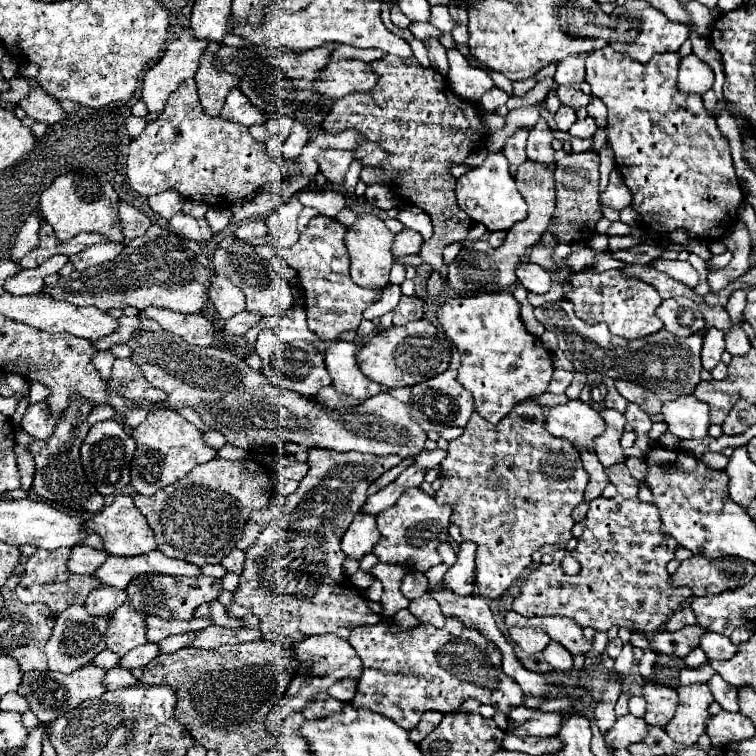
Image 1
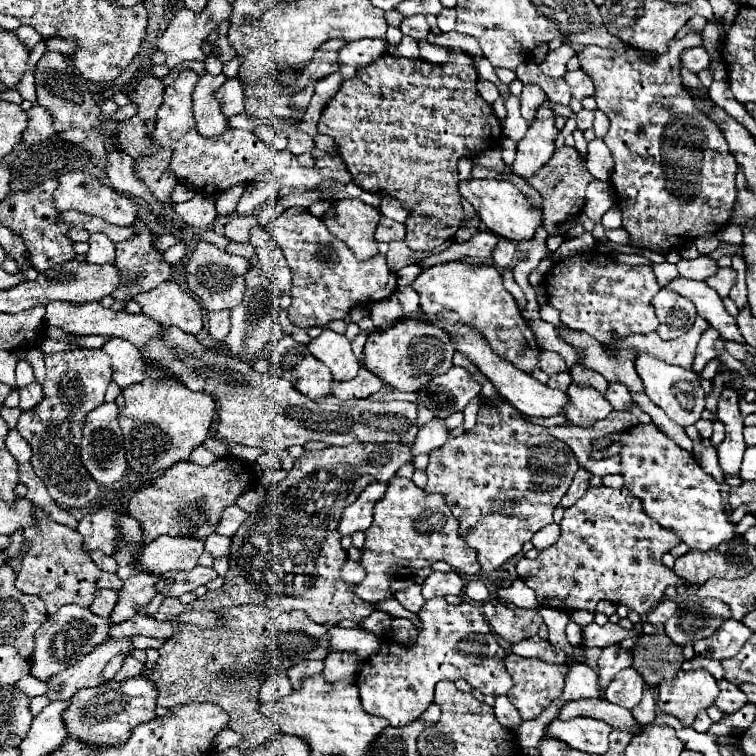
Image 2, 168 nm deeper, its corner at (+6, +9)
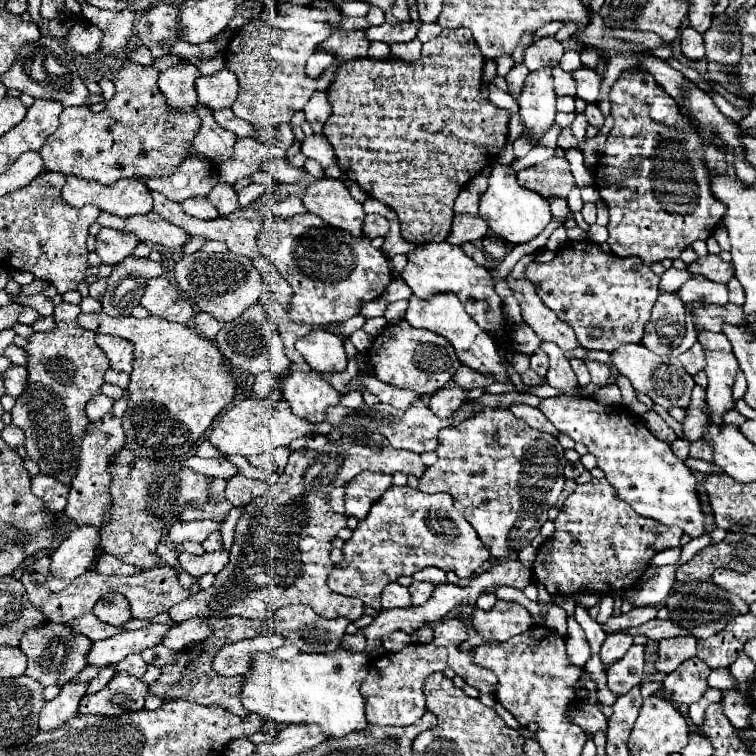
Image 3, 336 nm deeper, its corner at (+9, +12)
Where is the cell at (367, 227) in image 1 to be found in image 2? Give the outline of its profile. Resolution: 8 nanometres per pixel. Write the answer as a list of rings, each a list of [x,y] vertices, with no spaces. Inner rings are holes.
[[[341,197],[333,201],[323,221],[333,235],[349,245],[357,259],[371,259],[377,255],[377,241],[373,235],[379,217],[379,211],[361,199]]]

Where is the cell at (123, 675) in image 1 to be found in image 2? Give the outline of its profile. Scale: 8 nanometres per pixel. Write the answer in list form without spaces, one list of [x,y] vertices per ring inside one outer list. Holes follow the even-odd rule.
[[[129,655],[129,657],[125,659],[125,663],[123,663],[121,671],[115,675],[115,679],[119,681],[119,679],[135,677],[135,675],[141,675],[141,671],[143,671],[143,663],[141,663],[141,661],[137,661],[137,659],[133,659],[133,657]]]

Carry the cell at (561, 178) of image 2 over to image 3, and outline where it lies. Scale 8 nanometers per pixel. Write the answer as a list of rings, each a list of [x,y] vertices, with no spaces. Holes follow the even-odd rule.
[[[552,156],[536,166],[518,172],[518,182],[530,190],[536,190],[546,200],[552,196],[566,198],[572,188],[576,188],[570,164],[564,156]]]

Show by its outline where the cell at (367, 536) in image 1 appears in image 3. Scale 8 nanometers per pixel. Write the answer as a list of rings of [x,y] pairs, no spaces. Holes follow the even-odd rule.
[[[362,472],[348,482],[346,490],[346,516],[354,516],[358,520],[368,516],[370,506],[392,486],[392,478],[388,474],[372,474]]]

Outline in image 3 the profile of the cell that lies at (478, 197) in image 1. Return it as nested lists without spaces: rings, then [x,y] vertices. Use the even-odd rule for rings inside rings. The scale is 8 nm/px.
[[[494,166],[492,176],[488,178],[488,188],[480,196],[480,218],[486,220],[490,230],[510,244],[524,244],[536,238],[552,220],[548,200],[536,192],[522,188],[516,180],[516,174],[510,166]]]

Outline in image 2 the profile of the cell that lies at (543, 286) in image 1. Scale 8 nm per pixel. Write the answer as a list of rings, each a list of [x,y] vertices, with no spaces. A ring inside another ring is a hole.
[[[499,239],[499,243],[497,243],[497,247],[493,249],[493,255],[491,255],[491,259],[493,259],[493,265],[499,269],[505,269],[505,267],[511,267],[511,255],[515,255],[517,253],[517,247],[515,247],[515,243],[511,243],[511,241],[507,241],[507,239]]]

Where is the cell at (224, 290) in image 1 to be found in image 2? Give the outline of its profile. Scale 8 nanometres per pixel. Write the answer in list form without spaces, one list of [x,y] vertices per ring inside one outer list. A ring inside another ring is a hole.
[[[201,241],[187,261],[185,281],[187,281],[187,287],[195,293],[195,297],[203,303],[207,311],[223,311],[223,309],[231,311],[233,307],[237,307],[243,301],[245,275],[249,273],[249,269],[251,269],[249,259],[227,255],[225,251],[217,249],[215,245]]]

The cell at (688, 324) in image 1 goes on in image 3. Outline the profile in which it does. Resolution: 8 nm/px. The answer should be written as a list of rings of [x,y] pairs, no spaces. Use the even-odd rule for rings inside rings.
[[[660,292],[652,318],[646,324],[642,344],[656,352],[664,354],[668,348],[680,346],[686,334],[686,302],[678,300],[676,292]]]

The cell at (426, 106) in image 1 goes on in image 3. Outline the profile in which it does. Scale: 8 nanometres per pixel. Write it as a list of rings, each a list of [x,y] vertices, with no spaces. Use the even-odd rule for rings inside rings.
[[[468,28],[445,29],[434,40],[423,43],[421,57],[415,62],[406,62],[405,60],[394,60],[387,58],[383,60],[374,60],[374,58],[363,57],[358,60],[346,60],[338,66],[338,74],[336,80],[332,82],[332,86],[326,92],[326,98],[332,106],[332,116],[328,118],[328,122],[324,124],[322,134],[328,138],[328,142],[334,146],[336,152],[336,160],[338,166],[342,170],[342,174],[346,174],[352,182],[356,182],[368,196],[384,202],[386,206],[390,206],[398,218],[400,218],[400,230],[406,242],[412,244],[428,244],[428,242],[442,242],[452,226],[452,206],[454,200],[458,196],[458,192],[462,190],[462,186],[466,182],[470,182],[470,178],[474,178],[486,164],[490,164],[496,154],[500,152],[500,148],[506,144],[506,134],[508,134],[508,112],[496,108],[494,104],[490,104],[488,100],[482,98],[480,94],[480,84],[482,84],[482,66],[484,66],[484,58],[474,42],[474,38],[466,36],[472,34]]]

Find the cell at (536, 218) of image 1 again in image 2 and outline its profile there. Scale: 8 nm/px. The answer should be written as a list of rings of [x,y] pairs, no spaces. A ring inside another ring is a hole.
[[[545,99],[539,109],[535,121],[529,125],[525,137],[517,143],[517,157],[511,165],[515,173],[523,179],[529,179],[535,175],[553,155],[555,151],[555,139],[559,135],[559,129],[555,127],[555,113],[553,103]]]

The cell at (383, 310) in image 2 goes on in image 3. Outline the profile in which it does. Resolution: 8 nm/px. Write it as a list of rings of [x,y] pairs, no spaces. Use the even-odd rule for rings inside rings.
[[[378,316],[378,318],[370,318],[370,320],[366,320],[366,324],[362,326],[368,334],[372,334],[372,336],[376,336],[378,332],[382,332],[382,328],[388,324],[388,320],[384,318],[384,316]]]

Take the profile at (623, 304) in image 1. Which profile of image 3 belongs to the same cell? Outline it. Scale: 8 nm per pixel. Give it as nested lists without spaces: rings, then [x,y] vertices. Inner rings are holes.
[[[592,240],[570,242],[546,264],[530,262],[524,274],[538,286],[536,290],[542,302],[554,310],[562,322],[574,328],[584,348],[608,352],[642,340],[644,324],[650,320],[660,282],[642,260],[606,254],[598,244],[592,244]]]

